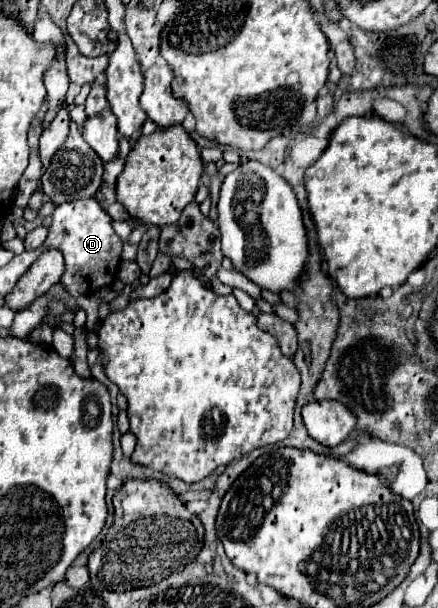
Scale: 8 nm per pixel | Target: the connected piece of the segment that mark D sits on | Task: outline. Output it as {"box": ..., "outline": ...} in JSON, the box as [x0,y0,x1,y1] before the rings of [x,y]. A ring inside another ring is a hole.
{"box":[44,198,122,298],"outline":[[[82,198],[68,204],[62,204],[52,214],[52,226],[44,248],[60,248],[66,260],[66,272],[62,284],[68,288],[72,298],[84,294],[90,296],[96,290],[110,286],[116,278],[122,242],[112,228],[112,218],[94,198]]]}

